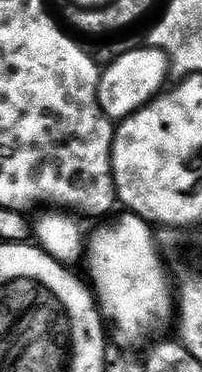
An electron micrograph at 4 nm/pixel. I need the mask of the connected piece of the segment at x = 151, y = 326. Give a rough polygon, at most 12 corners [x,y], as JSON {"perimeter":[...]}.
{"perimeter":[[123,212],[90,231],[89,282],[123,346],[177,314],[156,231]]}

